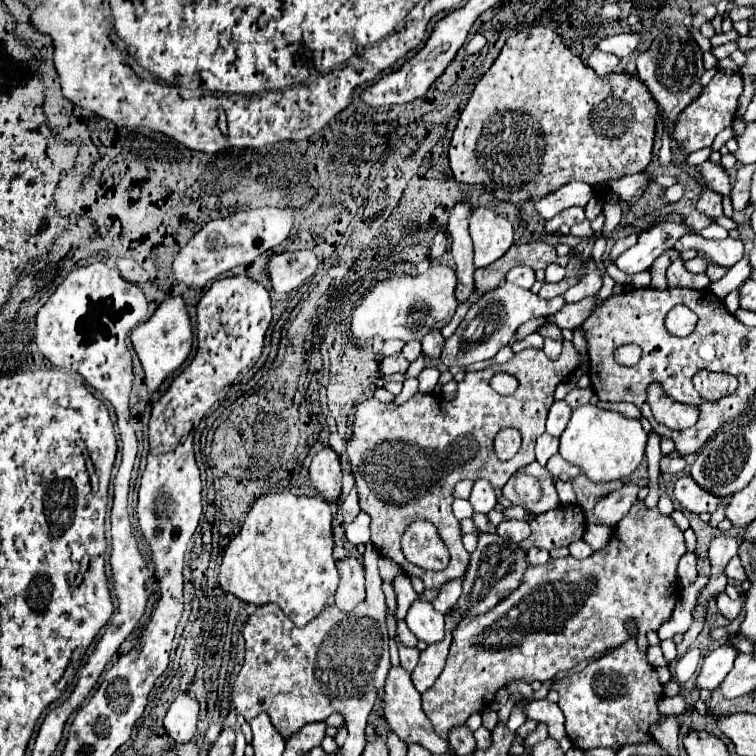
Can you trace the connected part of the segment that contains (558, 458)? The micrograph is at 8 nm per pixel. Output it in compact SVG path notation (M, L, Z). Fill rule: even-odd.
M554 455L550 461L548 461L548 465L546 465L546 469L554 475L554 477L560 477L560 475L568 475L570 479L574 479L576 475L580 475L580 469L576 467L576 465L572 465L572 463L568 463L568 461L564 461L562 459L562 455Z

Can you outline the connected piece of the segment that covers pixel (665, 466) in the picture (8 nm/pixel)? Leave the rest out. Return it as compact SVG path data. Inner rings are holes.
M664 456L660 460L660 470L662 473L676 474L681 472L686 465L686 461L683 456L672 458L670 456Z

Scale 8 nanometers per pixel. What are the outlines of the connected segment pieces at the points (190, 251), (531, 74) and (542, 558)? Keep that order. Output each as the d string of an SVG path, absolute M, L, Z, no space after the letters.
M290 207L244 209L226 219L216 219L212 223L206 223L176 255L174 259L176 279L188 287L204 287L208 281L216 279L220 273L232 267L248 265L258 255L280 245L289 236L294 213L296 211Z
M530 27L522 29L516 35L512 35L506 45L502 47L502 53L494 61L494 65L486 71L486 75L476 83L476 89L472 97L468 99L468 105L464 107L458 125L454 129L452 141L450 141L450 169L456 181L468 183L468 185L484 185L492 191L492 195L498 201L510 201L510 203L524 203L524 201L538 201L554 191L558 191L562 185L570 181L586 181L590 187L596 189L596 195L602 197L608 193L608 183L622 179L632 173L644 171L652 161L652 147L654 147L654 133L656 133L656 115L658 115L658 103L652 99L648 87L640 83L638 77L628 73L610 73L606 77L596 75L594 69L584 65L578 55L574 55L560 39L558 33L546 29L546 27Z
M530 547L530 549L528 549L528 563L530 563L530 565L544 565L548 559L550 559L548 551L536 549L536 547Z

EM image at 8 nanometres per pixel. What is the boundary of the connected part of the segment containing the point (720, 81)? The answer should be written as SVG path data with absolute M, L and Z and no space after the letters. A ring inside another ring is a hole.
M718 71L712 81L704 87L704 95L700 95L700 99L696 99L696 103L688 105L678 117L676 117L676 131L674 131L674 137L676 141L688 151L688 153L694 153L702 147L708 147L712 145L714 137L730 127L730 123L734 121L736 117L736 101L742 93L742 77L740 73L734 73L734 75L726 75L722 71Z

